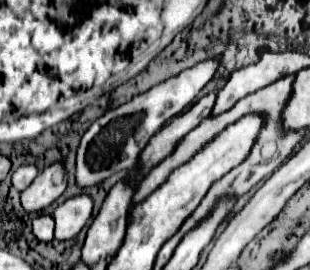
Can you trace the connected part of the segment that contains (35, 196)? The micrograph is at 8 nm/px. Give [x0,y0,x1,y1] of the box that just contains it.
[22,160,68,212]

